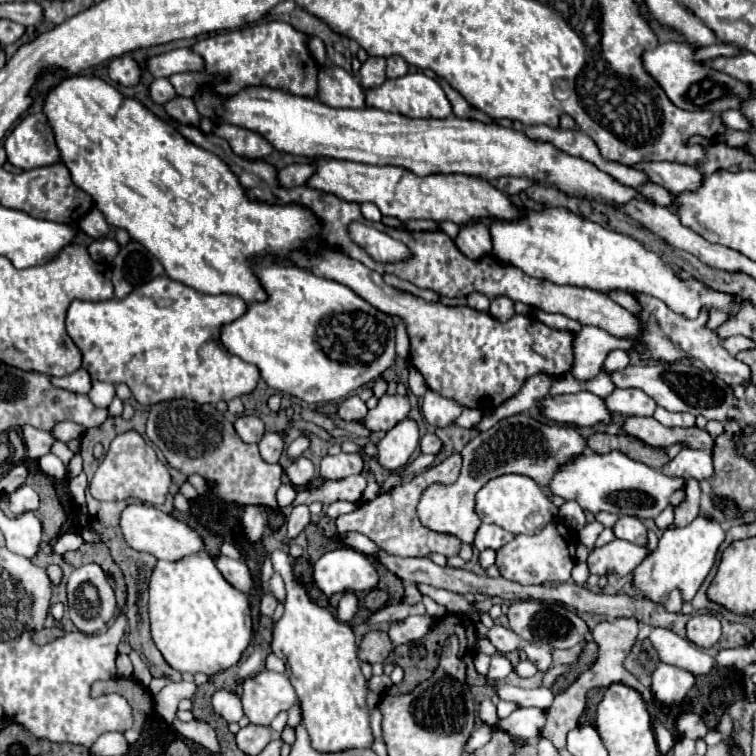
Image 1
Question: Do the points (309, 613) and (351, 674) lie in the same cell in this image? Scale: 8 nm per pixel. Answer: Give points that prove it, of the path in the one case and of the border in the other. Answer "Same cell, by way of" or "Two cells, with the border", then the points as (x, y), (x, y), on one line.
Same cell, by way of (341, 667)

